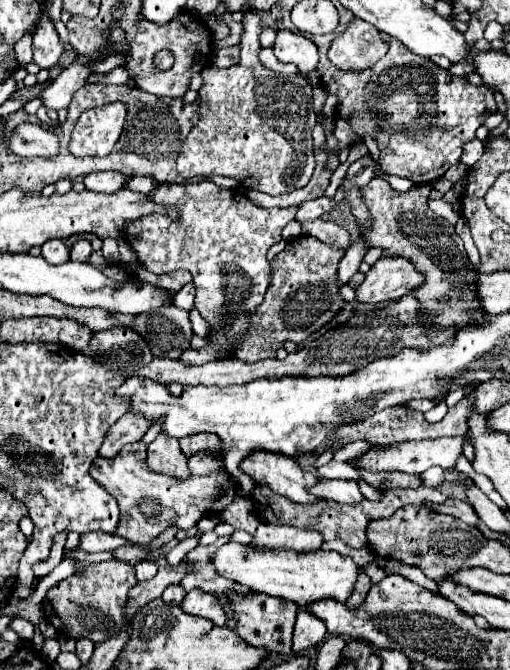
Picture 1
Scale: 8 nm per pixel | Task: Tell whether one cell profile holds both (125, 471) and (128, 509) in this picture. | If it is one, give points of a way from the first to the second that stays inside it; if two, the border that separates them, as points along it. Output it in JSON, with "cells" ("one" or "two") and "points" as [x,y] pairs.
{"cells":"one","points":[[128,502]]}

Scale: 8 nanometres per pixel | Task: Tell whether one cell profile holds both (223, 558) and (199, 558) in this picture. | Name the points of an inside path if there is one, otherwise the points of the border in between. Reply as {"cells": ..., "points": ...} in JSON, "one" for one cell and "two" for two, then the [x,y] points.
{"cells":"two","points":[[230,541],[224,543],[211,556],[211,564],[218,575],[246,586],[253,592]]}

